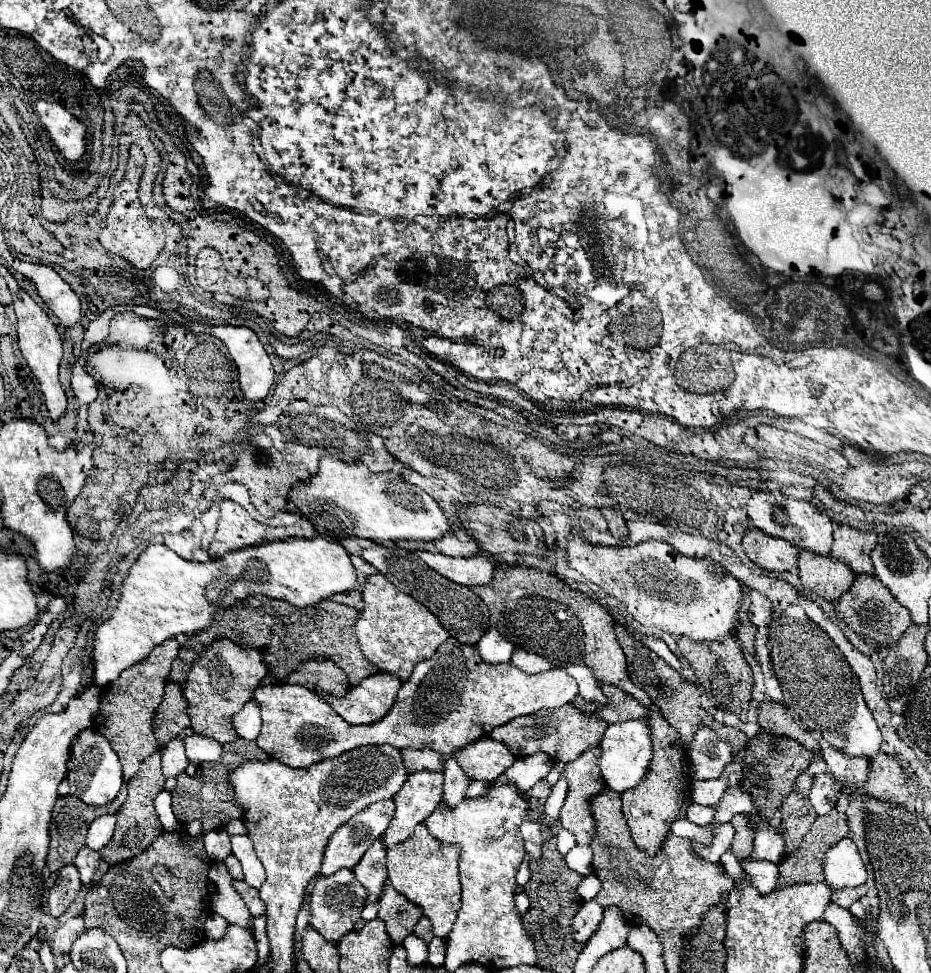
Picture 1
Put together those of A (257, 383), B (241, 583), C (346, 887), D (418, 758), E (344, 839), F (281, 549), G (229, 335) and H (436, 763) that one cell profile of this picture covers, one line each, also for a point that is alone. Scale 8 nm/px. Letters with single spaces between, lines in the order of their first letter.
A G
B F
C
D H
E

